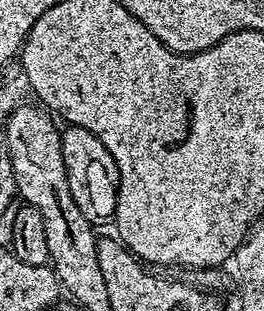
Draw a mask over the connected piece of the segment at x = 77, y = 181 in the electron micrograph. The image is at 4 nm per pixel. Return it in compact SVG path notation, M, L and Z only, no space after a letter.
M69 125L62 132L61 146L63 163L67 167L69 190L79 211L83 211L83 215L90 223L105 221L108 217L110 220L117 211L117 196L121 186L119 167L111 157L111 151L107 151L107 147L103 147L103 143L99 143L99 139L91 135L91 131L78 125Z

